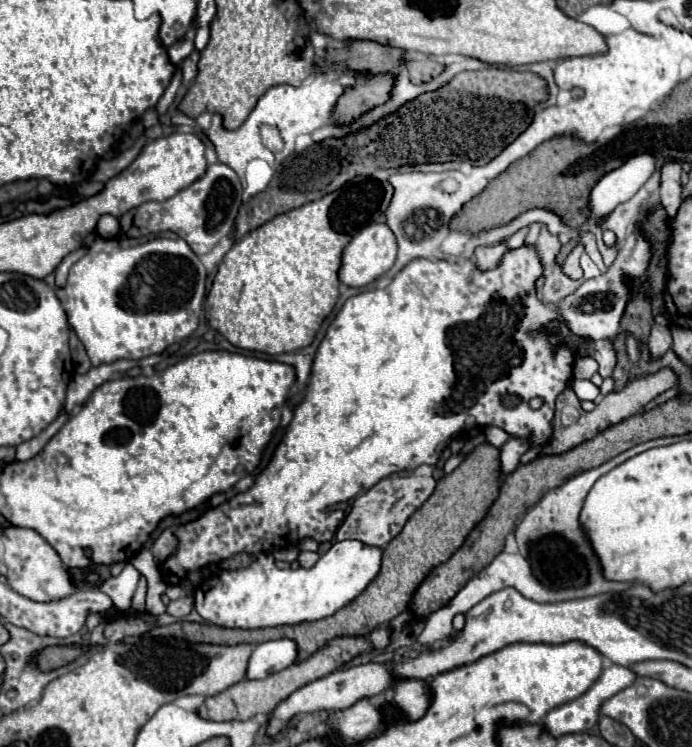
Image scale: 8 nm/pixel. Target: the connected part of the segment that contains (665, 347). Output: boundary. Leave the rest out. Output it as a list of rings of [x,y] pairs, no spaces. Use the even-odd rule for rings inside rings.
[[[653,325],[651,327],[651,337],[649,337],[649,353],[651,359],[659,359],[663,357],[669,349],[671,349],[671,331],[665,325]]]

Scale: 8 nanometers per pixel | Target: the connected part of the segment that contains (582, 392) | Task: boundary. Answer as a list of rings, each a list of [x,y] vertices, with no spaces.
[[[574,379],[571,387],[581,401],[585,401],[585,399],[595,401],[599,397],[599,387],[595,387],[591,381],[577,381],[577,379]]]

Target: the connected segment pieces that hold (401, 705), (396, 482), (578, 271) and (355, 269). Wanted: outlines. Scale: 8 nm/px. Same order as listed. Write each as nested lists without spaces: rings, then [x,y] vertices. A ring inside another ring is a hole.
[[[397,681],[393,685],[393,699],[389,699],[405,719],[419,719],[423,717],[425,709],[429,707],[429,687],[425,681]]]
[[[405,475],[405,477],[387,477],[381,479],[375,487],[371,487],[365,495],[355,497],[351,513],[345,517],[341,527],[337,529],[335,539],[357,539],[367,547],[385,547],[393,537],[397,537],[407,523],[407,519],[431,497],[435,491],[433,477],[419,477],[419,475]]]
[[[578,238],[571,239],[567,244],[561,247],[560,252],[557,255],[557,257],[568,256],[561,263],[561,266],[563,272],[573,280],[578,280],[583,277],[583,271],[580,266],[579,259],[584,252],[584,246],[581,242],[578,244],[577,243],[578,243]]]
[[[385,223],[367,225],[345,247],[341,257],[341,267],[339,267],[339,281],[347,287],[365,287],[391,269],[391,265],[395,263],[395,255],[397,255],[397,243],[391,229]]]

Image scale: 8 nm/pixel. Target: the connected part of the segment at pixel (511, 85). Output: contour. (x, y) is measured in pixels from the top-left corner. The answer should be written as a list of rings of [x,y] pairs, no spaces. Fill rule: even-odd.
[[[493,67],[463,71],[445,87],[419,95],[415,101],[403,105],[399,113],[381,119],[365,133],[349,135],[345,139],[327,139],[311,145],[303,153],[287,157],[277,167],[269,187],[241,207],[237,217],[237,235],[243,237],[265,221],[309,201],[321,199],[345,185],[349,179],[369,175],[369,171],[381,167],[417,165],[425,161],[443,163],[453,159],[485,165],[497,157],[509,141],[525,131],[537,111],[537,103],[543,99],[547,99],[545,81],[535,73],[501,71]]]

